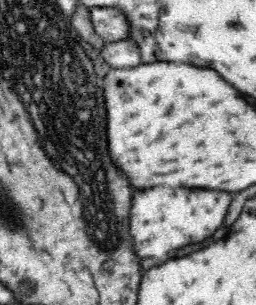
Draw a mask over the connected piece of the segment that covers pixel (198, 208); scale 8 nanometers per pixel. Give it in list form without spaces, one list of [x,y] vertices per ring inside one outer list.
[[[155,187],[147,193],[135,193],[133,195],[133,207],[131,207],[131,247],[133,254],[139,259],[149,257],[154,259],[155,265],[162,264],[171,251],[192,247],[193,251],[198,243],[207,241],[225,221],[225,215],[231,205],[231,195],[225,191],[199,191],[199,189],[169,189],[169,187]]]

